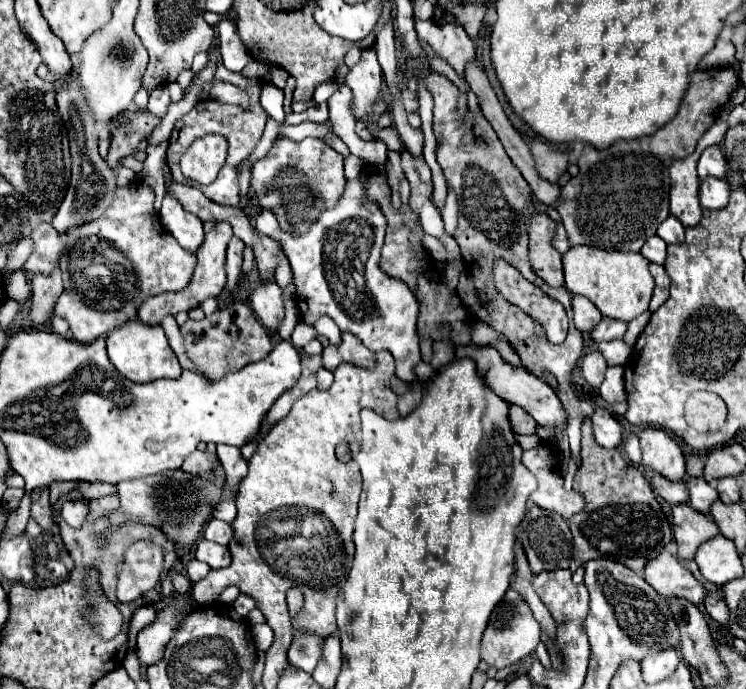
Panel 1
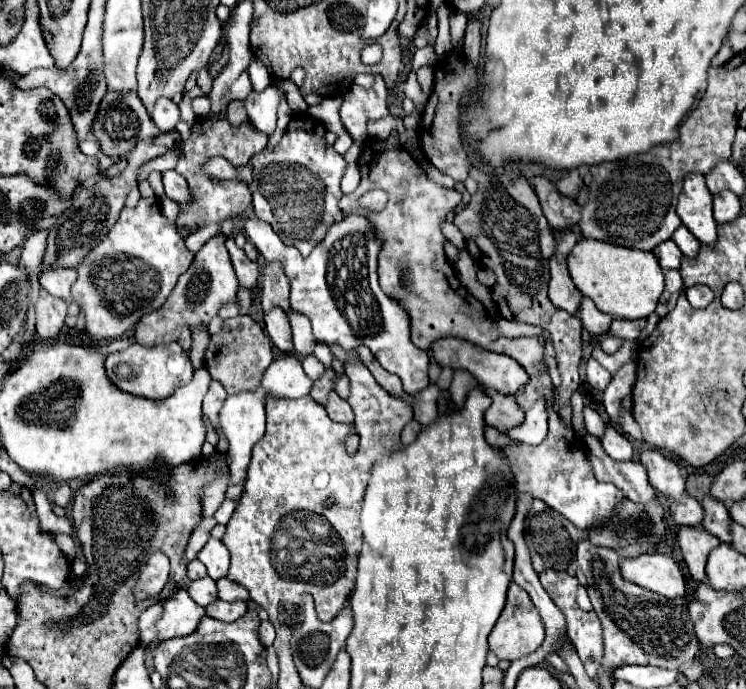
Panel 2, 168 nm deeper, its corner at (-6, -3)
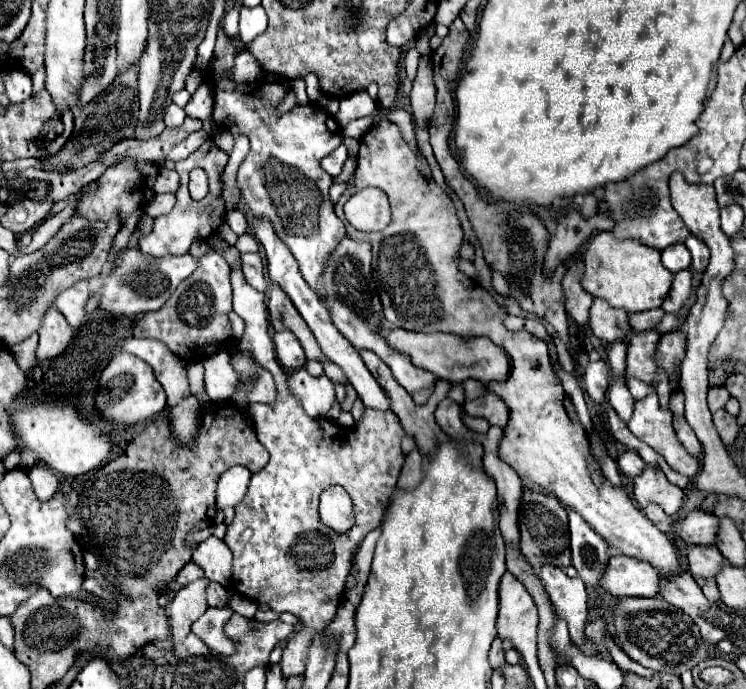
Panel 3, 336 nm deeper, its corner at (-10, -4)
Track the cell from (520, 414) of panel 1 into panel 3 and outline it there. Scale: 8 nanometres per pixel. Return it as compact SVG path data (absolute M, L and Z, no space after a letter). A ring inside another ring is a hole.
M485 390L483 396L479 396L479 400L467 400L467 402L463 402L463 410L469 416L485 418L491 426L505 428L507 422L509 422L507 406L503 404L503 400L499 400L499 396L493 396L491 390Z

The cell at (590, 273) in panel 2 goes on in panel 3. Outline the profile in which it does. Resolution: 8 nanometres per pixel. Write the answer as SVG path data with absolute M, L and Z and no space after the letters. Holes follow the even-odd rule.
M597 232L595 236L591 236L583 260L583 288L591 296L603 298L613 308L621 308L629 314L659 308L671 288L673 274L663 268L659 250L647 248L635 240L617 240L611 232Z

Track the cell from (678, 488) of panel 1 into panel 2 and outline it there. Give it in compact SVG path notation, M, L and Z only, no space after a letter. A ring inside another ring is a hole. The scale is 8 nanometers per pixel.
M689 497L687 501L687 505L679 505L669 499L669 513L679 527L699 527L703 521L703 507L693 497Z

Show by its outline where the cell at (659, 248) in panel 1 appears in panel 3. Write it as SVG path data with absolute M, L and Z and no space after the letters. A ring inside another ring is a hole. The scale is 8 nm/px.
M681 242L671 244L671 248L661 250L661 260L663 260L663 266L667 270L671 270L673 274L687 270L691 266L691 254L687 252L687 248Z

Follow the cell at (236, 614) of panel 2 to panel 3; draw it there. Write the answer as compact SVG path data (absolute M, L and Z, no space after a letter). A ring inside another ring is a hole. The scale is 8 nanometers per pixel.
M229 606L223 608L209 608L195 624L193 632L201 636L209 646L213 646L213 651L225 656L235 652L235 646L224 634L224 626L227 620L233 616L233 610Z

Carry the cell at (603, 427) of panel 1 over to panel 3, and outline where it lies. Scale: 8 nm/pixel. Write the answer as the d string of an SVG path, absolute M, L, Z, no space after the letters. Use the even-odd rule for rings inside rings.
M629 450L629 452L623 452L623 454L619 456L617 464L619 464L619 468L621 468L621 472L623 472L625 476L637 476L637 474L641 474L643 468L645 468L645 462L641 460L641 456L635 454L635 452L631 452L631 450Z

